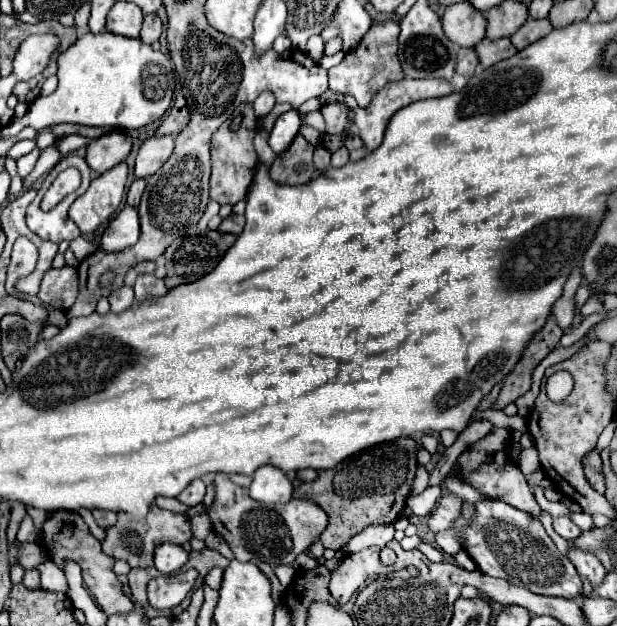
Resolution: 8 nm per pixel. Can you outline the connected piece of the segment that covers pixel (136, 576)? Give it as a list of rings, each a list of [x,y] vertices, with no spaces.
[[[133,568],[129,572],[129,586],[131,586],[131,594],[135,596],[135,600],[147,608],[147,598],[145,598],[145,588],[147,588],[147,582],[151,578],[157,576],[157,570],[153,568]]]

